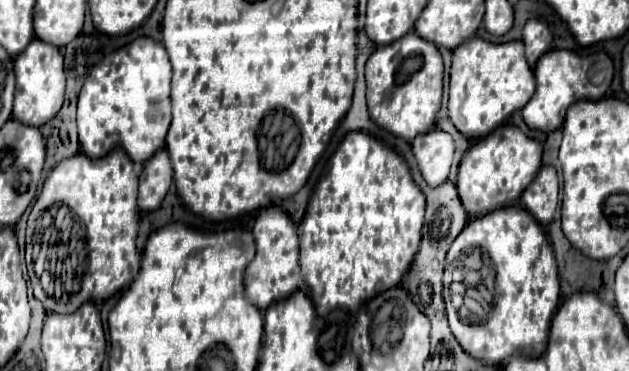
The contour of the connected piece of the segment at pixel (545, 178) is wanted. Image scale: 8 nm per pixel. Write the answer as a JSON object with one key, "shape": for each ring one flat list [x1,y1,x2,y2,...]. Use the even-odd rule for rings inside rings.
{"shape":[[542,166,534,182,524,190,522,194,522,204,526,206,528,212,540,222,548,224,554,218,556,206,558,206,558,176,554,166]]}

